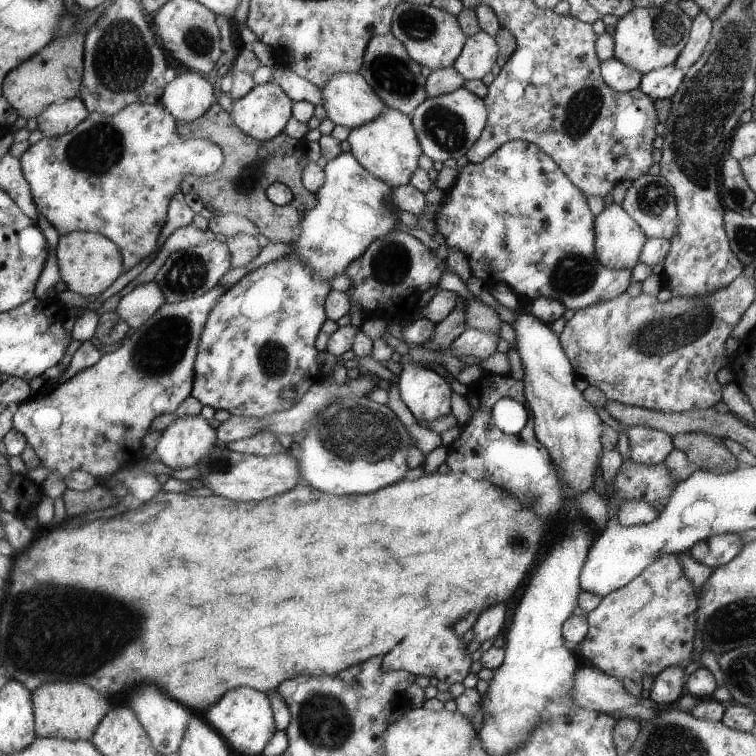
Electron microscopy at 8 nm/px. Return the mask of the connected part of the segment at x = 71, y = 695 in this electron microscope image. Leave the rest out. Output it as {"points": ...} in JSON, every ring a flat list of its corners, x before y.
{"points":[[50,682,50,684,44,684,44,686,41,686,38,690,34,691,35,694,35,711,37,716,37,733,39,736,43,737,58,737,63,739,70,739,70,740,89,740,92,741,95,737,96,731,99,729,100,724,104,722,104,718,108,716,108,714,111,713,111,710,114,707,114,704,112,702,117,702,117,700,112,700,110,696,106,696,105,694,102,694,102,692,98,692,96,688,92,688,92,686,86,686,86,684,72,684,72,682]]}

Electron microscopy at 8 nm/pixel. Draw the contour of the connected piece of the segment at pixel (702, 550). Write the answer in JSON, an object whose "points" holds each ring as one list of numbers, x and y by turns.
{"points":[[722,534,707,538,706,541,696,542,694,546,688,551,688,554,704,564,715,569,730,562,744,546,740,534]]}

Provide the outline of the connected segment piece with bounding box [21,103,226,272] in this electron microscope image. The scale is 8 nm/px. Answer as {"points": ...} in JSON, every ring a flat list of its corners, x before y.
{"points":[[132,103,114,116,91,113,82,125,63,137,44,137,21,158,40,212,60,235,92,231,112,238,122,252,124,272,140,264,158,250,160,232,168,222,168,204,174,200,172,196,182,178,214,174,226,160,222,147,215,142,199,137,183,139,178,124,161,103]]}

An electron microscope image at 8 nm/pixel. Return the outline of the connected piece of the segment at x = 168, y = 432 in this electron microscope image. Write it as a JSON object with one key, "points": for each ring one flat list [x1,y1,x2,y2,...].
{"points":[[202,415,177,418,162,431,156,444,156,460,172,471,198,466,216,447,216,432]]}

